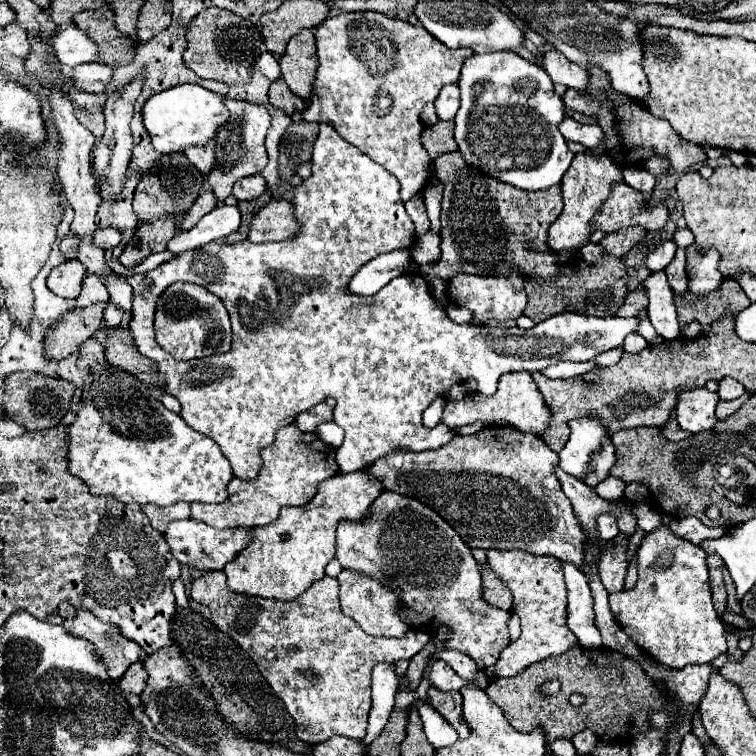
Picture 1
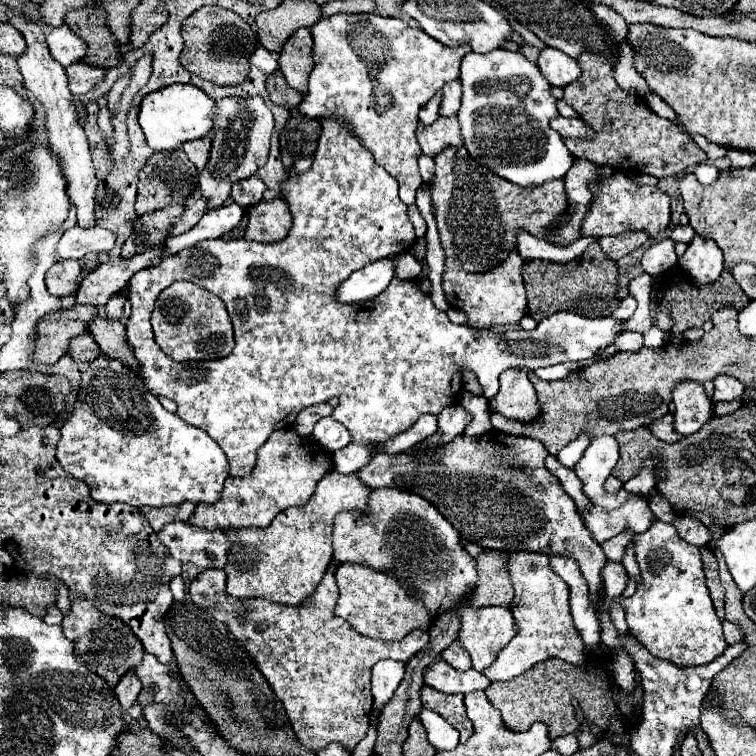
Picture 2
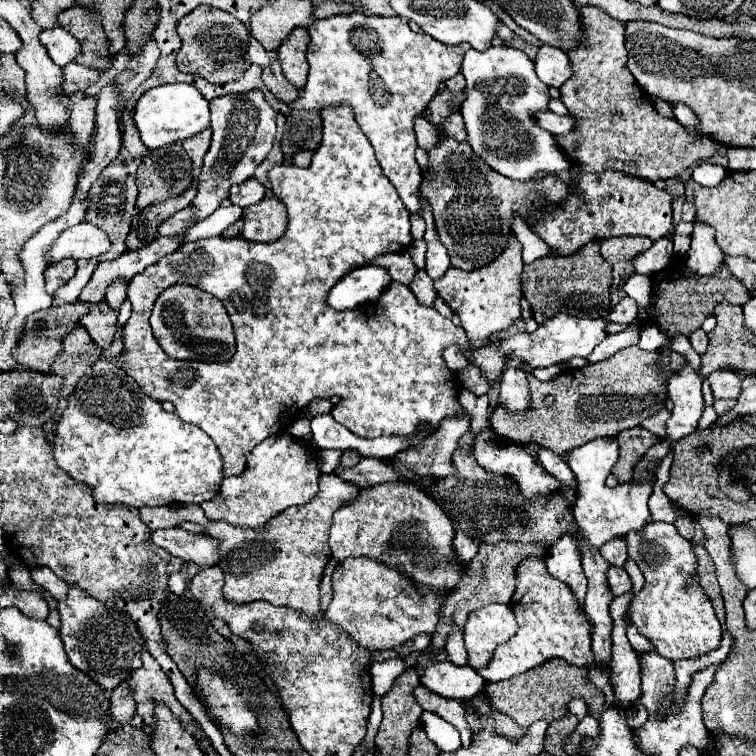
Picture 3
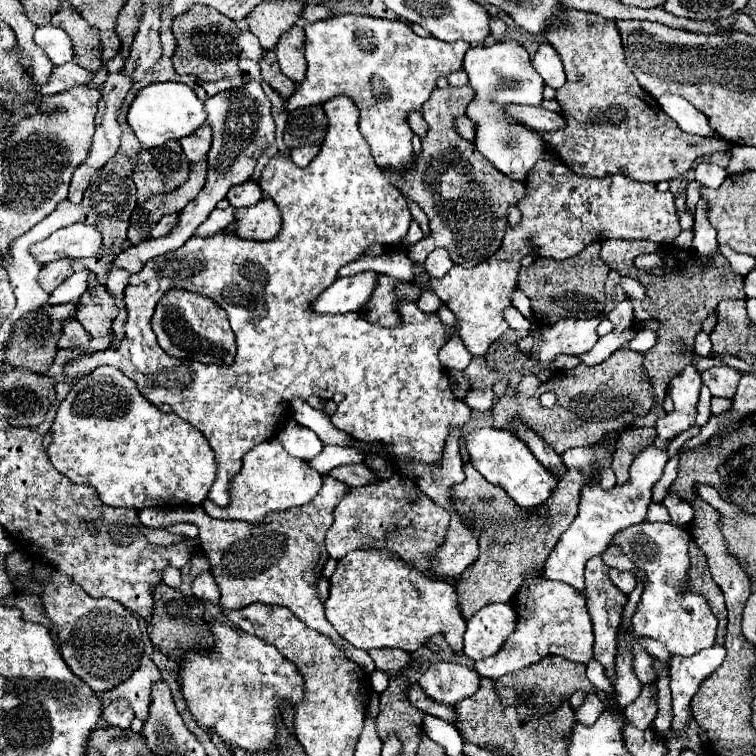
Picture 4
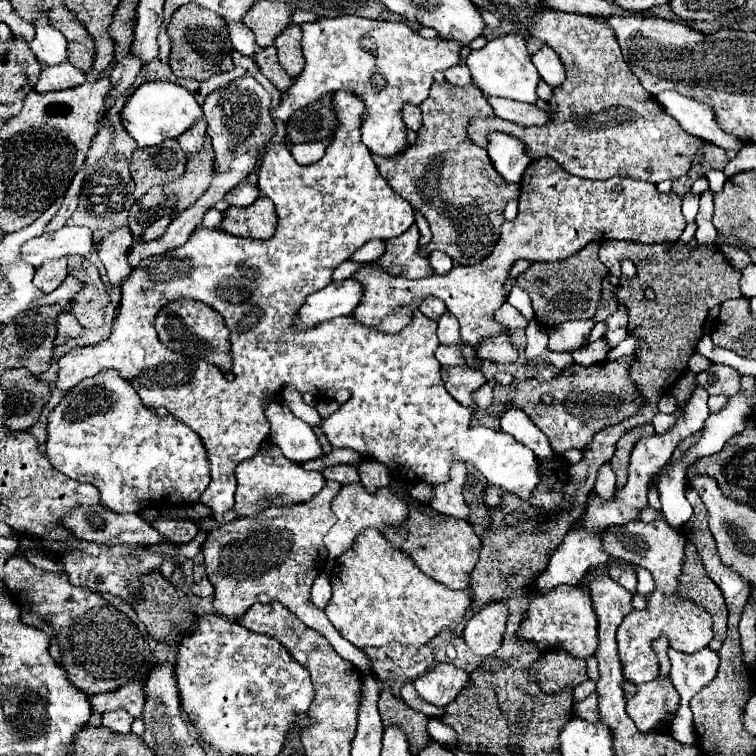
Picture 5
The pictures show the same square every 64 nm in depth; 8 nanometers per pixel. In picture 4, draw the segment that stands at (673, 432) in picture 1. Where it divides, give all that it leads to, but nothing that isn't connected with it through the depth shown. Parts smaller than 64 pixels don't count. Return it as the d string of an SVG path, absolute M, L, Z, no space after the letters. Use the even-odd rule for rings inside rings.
M604 240L600 258L606 262L612 270L622 272L634 280L638 280L646 288L646 298L630 298L632 308L634 308L634 330L654 330L658 340L656 344L644 352L644 362L642 370L648 376L648 382L652 384L656 402L652 410L642 416L632 420L632 426L654 426L658 416L664 416L662 402L666 398L668 384L674 376L678 376L686 364L692 362L694 356L694 336L702 330L702 322L708 318L708 314L718 306L720 300L732 298L732 300L744 300L744 278L736 274L728 260L718 252L714 258L708 260L708 264L698 264L698 258L692 250L668 246L664 250L664 262L658 268L652 270L638 270L634 266L634 258L640 254L652 254L658 252L658 244L646 242L646 240ZM682 344L686 344L686 352L682 352Z

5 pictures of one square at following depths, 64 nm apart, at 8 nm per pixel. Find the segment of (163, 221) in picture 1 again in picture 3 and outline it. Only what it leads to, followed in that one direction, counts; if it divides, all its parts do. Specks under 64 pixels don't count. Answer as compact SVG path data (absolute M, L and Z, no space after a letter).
M194 178L192 184L180 196L174 196L160 204L150 204L144 210L138 210L138 214L132 218L132 228L126 238L126 248L136 250L152 242L156 238L156 228L160 220L166 220L168 216L184 210L192 202L196 192L198 192L198 178Z

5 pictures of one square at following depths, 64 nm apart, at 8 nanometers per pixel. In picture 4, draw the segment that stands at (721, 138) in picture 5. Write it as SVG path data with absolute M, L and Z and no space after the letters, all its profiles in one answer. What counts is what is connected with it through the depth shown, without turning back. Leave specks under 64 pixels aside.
M666 94L666 96L660 96L658 98L658 104L662 106L662 110L672 118L676 120L676 124L688 132L688 134L698 134L698 136L708 136L708 138L720 138L708 118L696 108L692 106L688 100L684 100L682 96L676 96L676 94Z

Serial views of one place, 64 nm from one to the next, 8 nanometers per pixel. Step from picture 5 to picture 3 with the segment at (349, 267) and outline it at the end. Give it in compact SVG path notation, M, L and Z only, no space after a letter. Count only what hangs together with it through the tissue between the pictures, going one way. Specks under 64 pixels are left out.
M390 252L390 254L384 254L384 256L376 256L368 264L386 268L390 278L394 282L400 282L400 284L410 284L414 280L416 272L418 272L412 258L408 256L408 252Z

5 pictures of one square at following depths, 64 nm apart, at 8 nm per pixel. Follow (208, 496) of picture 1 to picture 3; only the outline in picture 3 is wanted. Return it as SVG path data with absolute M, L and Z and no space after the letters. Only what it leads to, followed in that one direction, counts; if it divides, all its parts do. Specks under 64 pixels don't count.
M104 350L100 354L100 360L78 380L74 392L68 396L68 406L62 412L62 418L56 426L56 436L52 442L52 452L54 452L56 464L64 472L68 472L76 482L88 484L92 488L94 500L100 504L126 504L126 506L142 508L142 506L166 506L166 504L202 504L204 500L212 500L220 488L220 482L222 482L222 460L220 460L220 454L216 452L216 446L212 444L212 440L198 426L184 422L180 416L166 412L160 402L152 400L150 396L144 396L140 392L140 386L124 370L116 368L116 364L112 362L114 356L116 356L116 352Z

